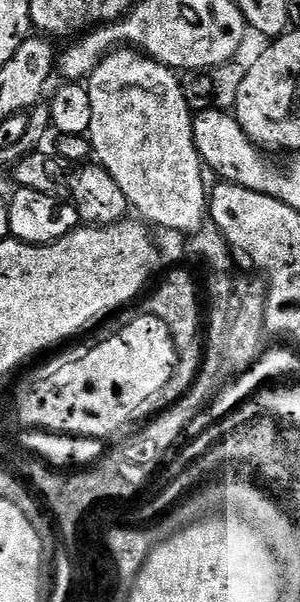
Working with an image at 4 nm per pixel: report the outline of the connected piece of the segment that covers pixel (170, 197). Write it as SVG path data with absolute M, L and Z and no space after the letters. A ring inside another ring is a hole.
M114 49L110 51L97 64L95 70L87 76L87 86L91 97L91 125L87 138L93 146L93 155L96 162L105 167L107 173L111 173L111 177L115 177L115 182L119 184L119 189L123 189L130 208L134 212L138 211L142 215L138 215L142 220L148 221L154 228L166 227L184 233L194 233L206 226L207 223L207 185L202 178L201 154L197 152L195 137L193 136L194 112L191 110L188 97L185 95L182 80L180 78L177 80L177 78L179 78L179 75L174 68L164 67L157 60L149 58L148 55L136 49Z

